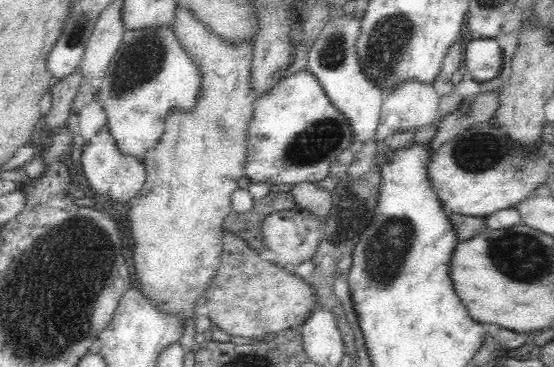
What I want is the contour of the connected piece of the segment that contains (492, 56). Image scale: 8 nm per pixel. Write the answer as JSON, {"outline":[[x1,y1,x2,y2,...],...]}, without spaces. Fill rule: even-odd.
{"outline":[[471,39,464,53,462,72,475,81,493,78,502,66,501,47,496,39]]}

